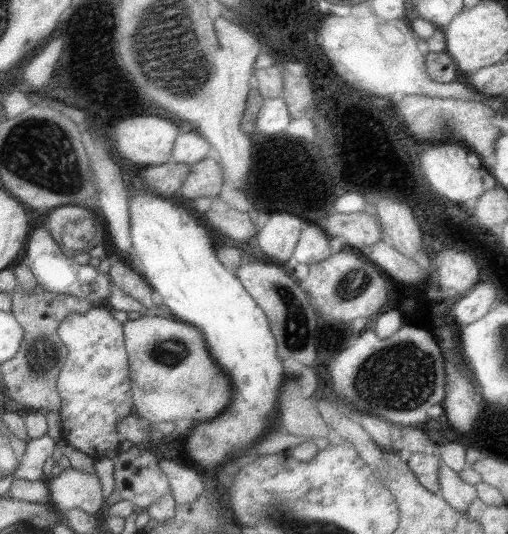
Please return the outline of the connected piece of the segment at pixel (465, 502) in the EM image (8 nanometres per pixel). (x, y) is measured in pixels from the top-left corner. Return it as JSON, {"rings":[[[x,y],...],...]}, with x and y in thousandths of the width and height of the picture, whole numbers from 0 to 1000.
{"rings":[[[866,871],[862,878],[862,908],[866,908],[866,934],[878,938],[878,946],[886,946],[890,957],[898,961],[917,961],[925,942],[941,934],[937,912],[909,904],[906,893],[878,871]]]}

